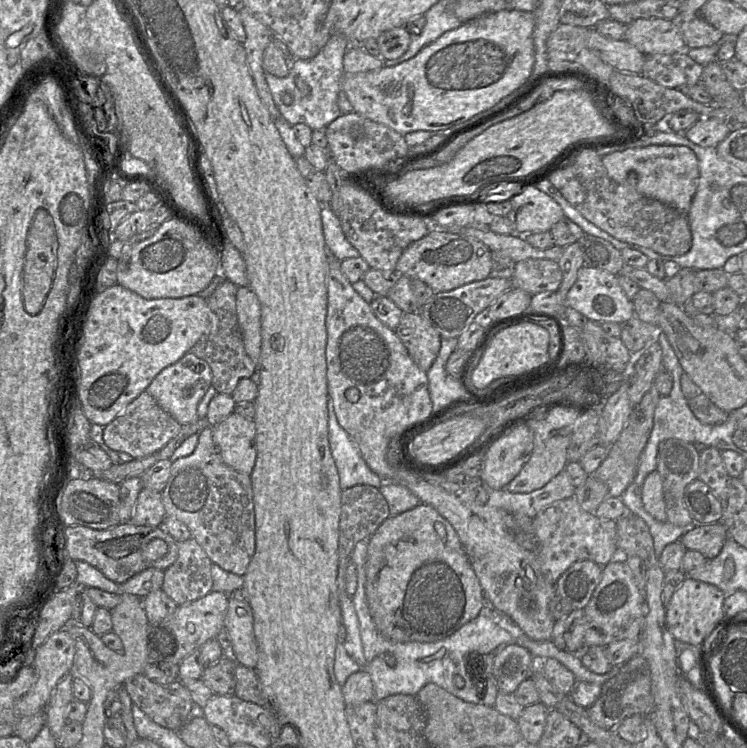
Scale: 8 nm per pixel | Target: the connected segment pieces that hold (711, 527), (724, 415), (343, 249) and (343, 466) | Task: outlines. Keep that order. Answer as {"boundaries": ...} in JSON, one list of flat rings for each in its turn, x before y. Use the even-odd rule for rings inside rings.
{"boundaries":[[[722,522,707,525,696,525,681,536,680,542,687,550,698,551,707,560,712,560,721,552,728,538,727,530]],[[685,372,680,385,691,411,701,423,719,425,727,420,729,412,718,408]],[[323,205,321,221,325,244,330,256,338,261,360,256,355,247,347,240,338,216,329,205]],[[329,395,327,409,329,444,337,467,341,490,356,485,370,485,379,489,386,481,369,468,354,441,339,424,333,400]]]}

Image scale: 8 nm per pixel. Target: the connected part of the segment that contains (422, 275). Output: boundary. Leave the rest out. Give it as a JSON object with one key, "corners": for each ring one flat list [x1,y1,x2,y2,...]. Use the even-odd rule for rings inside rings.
{"corners":[[431,228,427,235,411,243,401,254,396,272,417,278,435,293,450,291,462,285,488,278,493,271,492,251,480,240,461,233]]}

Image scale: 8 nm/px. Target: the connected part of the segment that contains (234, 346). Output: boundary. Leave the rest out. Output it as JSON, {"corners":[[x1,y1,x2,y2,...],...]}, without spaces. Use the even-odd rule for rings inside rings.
{"corners":[[229,280,223,281,212,295,207,298,211,312,211,326,200,340,190,349,190,353,205,360,212,371,212,386,218,393,231,395,239,380,250,378,257,369,247,355,238,325,236,310,236,293,238,287]]}

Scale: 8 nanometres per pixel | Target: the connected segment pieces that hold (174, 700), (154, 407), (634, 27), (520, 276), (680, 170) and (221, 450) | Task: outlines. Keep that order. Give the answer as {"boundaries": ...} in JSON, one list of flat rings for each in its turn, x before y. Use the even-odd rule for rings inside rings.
{"boundaries":[[[138,674,127,679,124,685,132,703,164,728,178,731,191,718,194,702,179,679,161,685]],[[144,391,104,427,103,439,112,450,125,452,134,459,139,459,157,453,178,434,181,426,147,391]],[[663,18,635,19,627,25,625,40,645,55,687,54,682,34,672,20]],[[529,258,512,267,512,286,530,295,544,291,558,291,562,272,557,261]],[[676,145,628,148,603,156,602,163,612,181,632,186,640,194,673,206,688,215,700,176,698,159,690,148]],[[231,413,216,426,212,427,216,452,222,461,234,470,251,475,256,462,256,427,254,420,249,420,237,413]]]}

